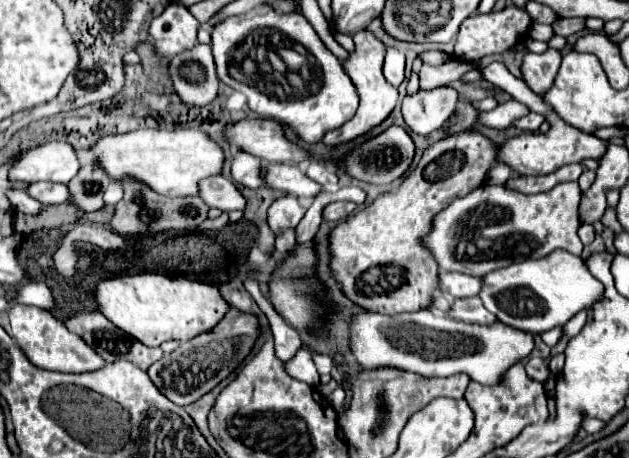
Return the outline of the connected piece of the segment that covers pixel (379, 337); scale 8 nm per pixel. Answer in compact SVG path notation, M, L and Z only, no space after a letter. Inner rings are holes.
M431 310L397 316L359 312L351 314L349 318L349 348L353 360L359 364L359 372L397 368L423 378L467 374L473 382L483 386L497 386L513 364L525 360L533 352L535 336L501 322L491 326L465 324L449 320L447 316L437 316Z

